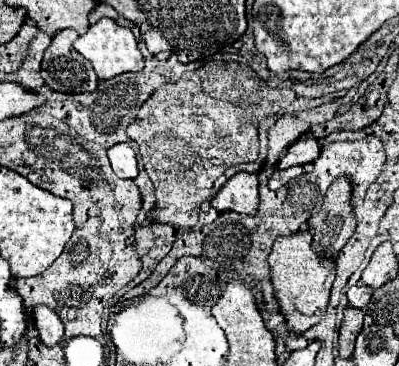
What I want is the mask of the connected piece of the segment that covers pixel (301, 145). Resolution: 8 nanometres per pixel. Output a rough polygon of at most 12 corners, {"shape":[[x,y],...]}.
{"shape":[[312,136],[296,140],[276,168],[304,166],[318,158],[320,144]]}

